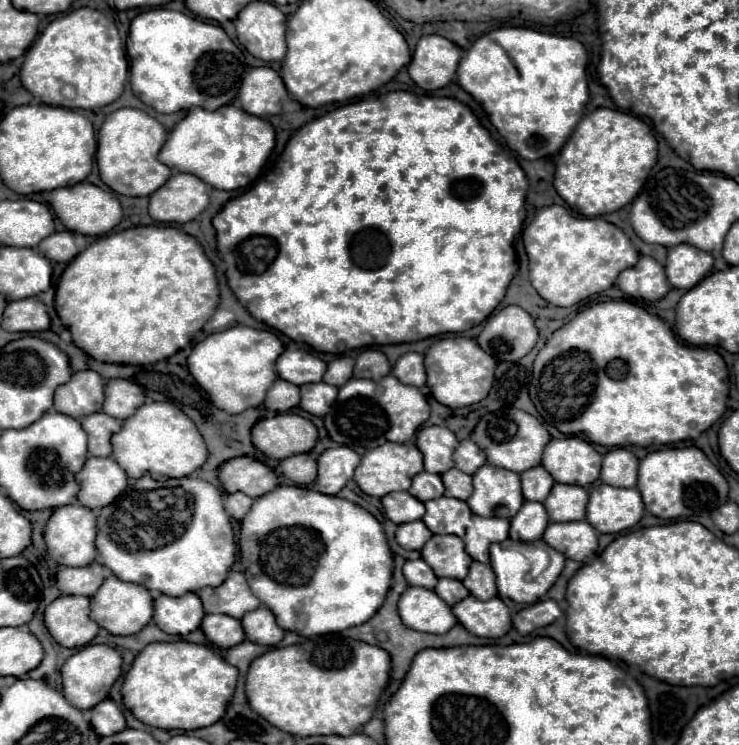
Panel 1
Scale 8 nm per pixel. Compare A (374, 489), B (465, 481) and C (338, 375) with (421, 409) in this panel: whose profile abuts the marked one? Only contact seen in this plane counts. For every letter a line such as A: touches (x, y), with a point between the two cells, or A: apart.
A: touches (389, 441)
B: apart
C: touches (345, 382)

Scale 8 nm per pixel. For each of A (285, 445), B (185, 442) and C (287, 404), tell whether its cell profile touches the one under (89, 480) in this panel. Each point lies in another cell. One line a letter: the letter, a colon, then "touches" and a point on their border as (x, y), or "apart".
A: apart
B: touches (120, 466)
C: apart

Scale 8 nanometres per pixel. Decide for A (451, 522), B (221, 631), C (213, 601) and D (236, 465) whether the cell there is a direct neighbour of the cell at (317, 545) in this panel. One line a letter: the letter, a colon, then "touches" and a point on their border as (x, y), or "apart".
A: apart
B: apart
C: touches (251, 589)
D: touches (268, 492)

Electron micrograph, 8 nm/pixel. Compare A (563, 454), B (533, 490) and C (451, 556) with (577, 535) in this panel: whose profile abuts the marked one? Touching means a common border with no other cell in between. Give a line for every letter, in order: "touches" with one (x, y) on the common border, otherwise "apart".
A: apart
B: apart
C: apart

